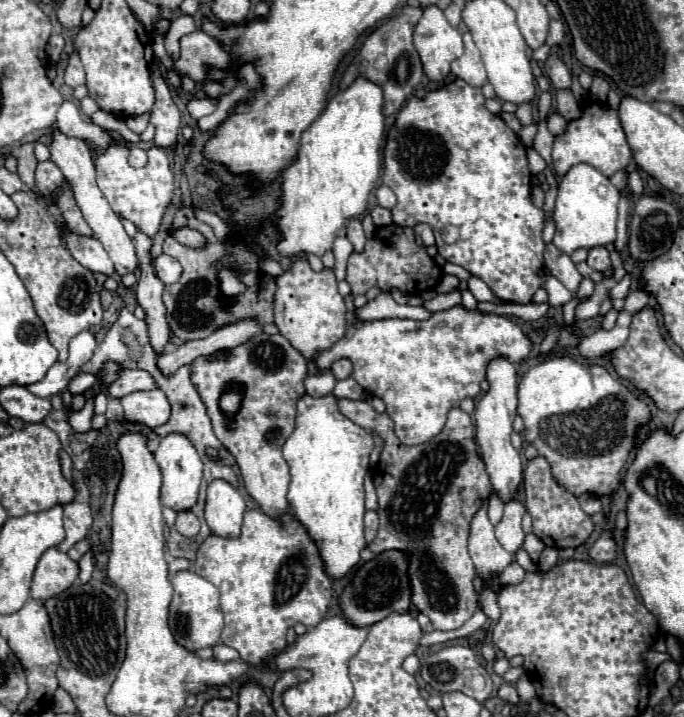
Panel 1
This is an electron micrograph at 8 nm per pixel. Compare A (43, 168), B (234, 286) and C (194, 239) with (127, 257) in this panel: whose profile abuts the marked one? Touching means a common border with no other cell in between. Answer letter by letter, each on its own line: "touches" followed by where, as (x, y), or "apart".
A: touches (58, 168)
B: apart
C: apart

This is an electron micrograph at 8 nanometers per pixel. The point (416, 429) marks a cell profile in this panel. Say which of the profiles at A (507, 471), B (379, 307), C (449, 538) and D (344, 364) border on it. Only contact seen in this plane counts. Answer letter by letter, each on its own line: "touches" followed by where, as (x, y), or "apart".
A: touches (497, 356)
B: touches (389, 318)
C: touches (424, 441)
D: touches (344, 357)

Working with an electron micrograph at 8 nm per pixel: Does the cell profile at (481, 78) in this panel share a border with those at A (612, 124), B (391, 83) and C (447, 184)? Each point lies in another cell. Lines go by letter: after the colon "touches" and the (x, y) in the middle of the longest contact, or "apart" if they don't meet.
A: apart
B: apart
C: touches (466, 82)

